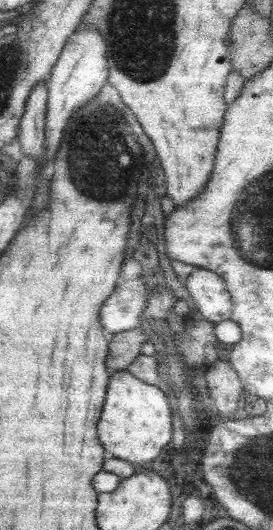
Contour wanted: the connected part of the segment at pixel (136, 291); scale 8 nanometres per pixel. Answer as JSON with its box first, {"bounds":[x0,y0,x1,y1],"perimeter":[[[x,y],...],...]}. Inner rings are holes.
{"bounds":[98,281,148,337],"perimeter":[[[122,281],[120,287],[112,291],[112,295],[102,303],[98,311],[100,327],[106,337],[116,333],[132,331],[140,325],[140,315],[144,311],[148,291],[138,281]]]}

